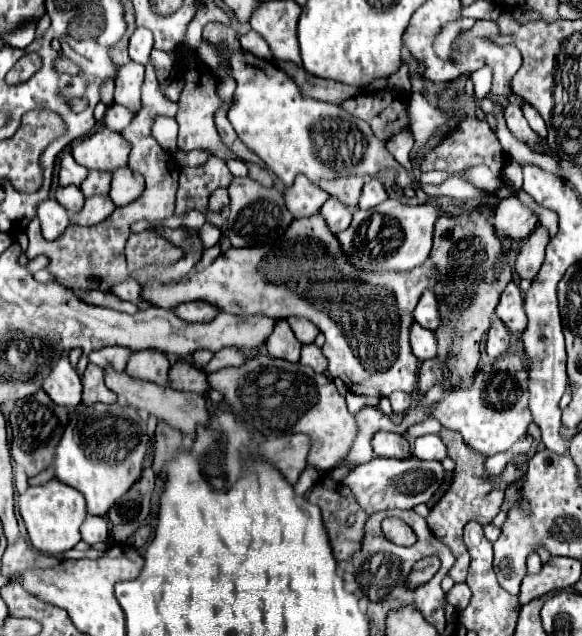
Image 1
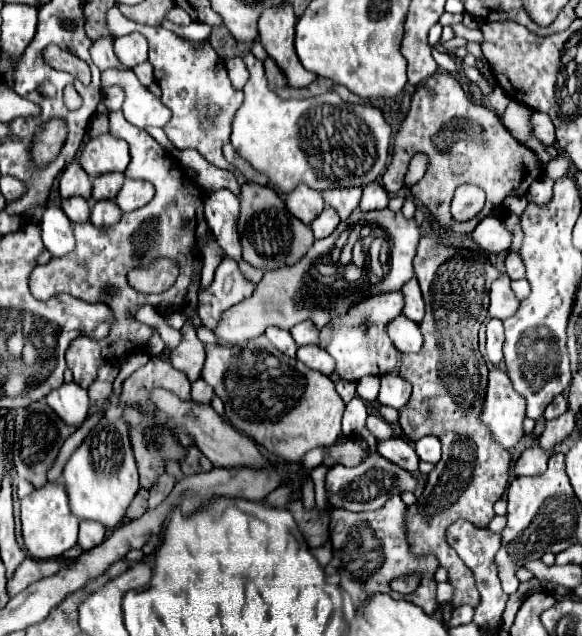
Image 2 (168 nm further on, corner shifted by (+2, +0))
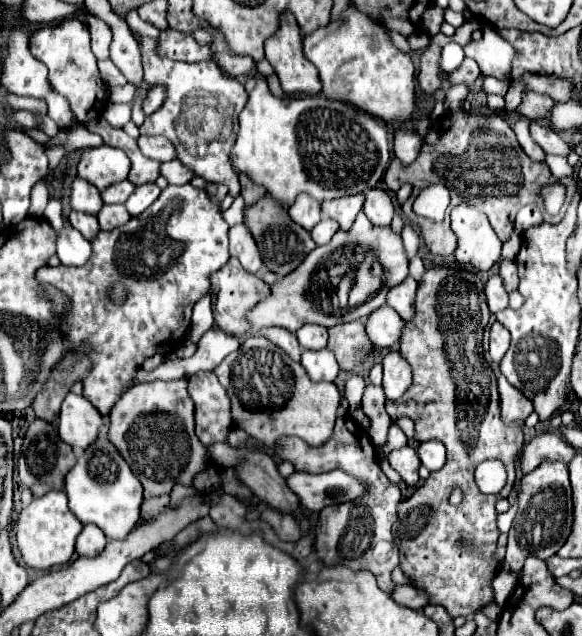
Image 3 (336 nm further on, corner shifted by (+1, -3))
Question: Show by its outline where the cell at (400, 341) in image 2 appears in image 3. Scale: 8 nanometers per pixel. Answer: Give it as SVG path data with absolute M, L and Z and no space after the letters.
M381 306L367 320L367 334L377 348L393 348L399 344L403 334L403 318L389 306Z

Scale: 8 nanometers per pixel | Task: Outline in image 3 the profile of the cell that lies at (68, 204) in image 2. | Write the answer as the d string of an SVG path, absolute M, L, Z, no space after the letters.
M71 210L71 214L69 214L69 222L71 222L71 226L77 228L87 240L91 240L91 238L99 232L97 218L91 216L91 214L83 214L83 212L75 212L75 210Z

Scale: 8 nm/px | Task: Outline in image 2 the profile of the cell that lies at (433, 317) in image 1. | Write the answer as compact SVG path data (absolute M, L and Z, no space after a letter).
M412 277L408 283L404 283L402 295L404 295L404 309L402 309L402 313L410 321L420 323L422 317L424 317L424 301L422 301L422 293L420 293L420 285L418 285L416 277Z

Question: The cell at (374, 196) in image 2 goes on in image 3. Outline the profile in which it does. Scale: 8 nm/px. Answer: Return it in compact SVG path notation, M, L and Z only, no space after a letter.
M375 188L375 190L369 190L365 194L365 198L367 198L365 206L363 206L365 216L375 226L389 226L391 220L393 220L393 214L395 214L391 196L383 188Z

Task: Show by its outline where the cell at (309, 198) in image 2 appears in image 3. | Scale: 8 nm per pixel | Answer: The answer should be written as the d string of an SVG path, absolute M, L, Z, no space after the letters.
M299 194L297 200L289 206L289 216L305 230L311 230L321 220L321 202L307 194Z

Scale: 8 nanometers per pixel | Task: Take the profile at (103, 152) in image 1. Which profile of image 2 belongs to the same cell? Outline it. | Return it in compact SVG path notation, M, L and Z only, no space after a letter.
M110 133L88 139L80 153L80 165L90 177L124 171L128 163L130 163L128 143L112 137Z

